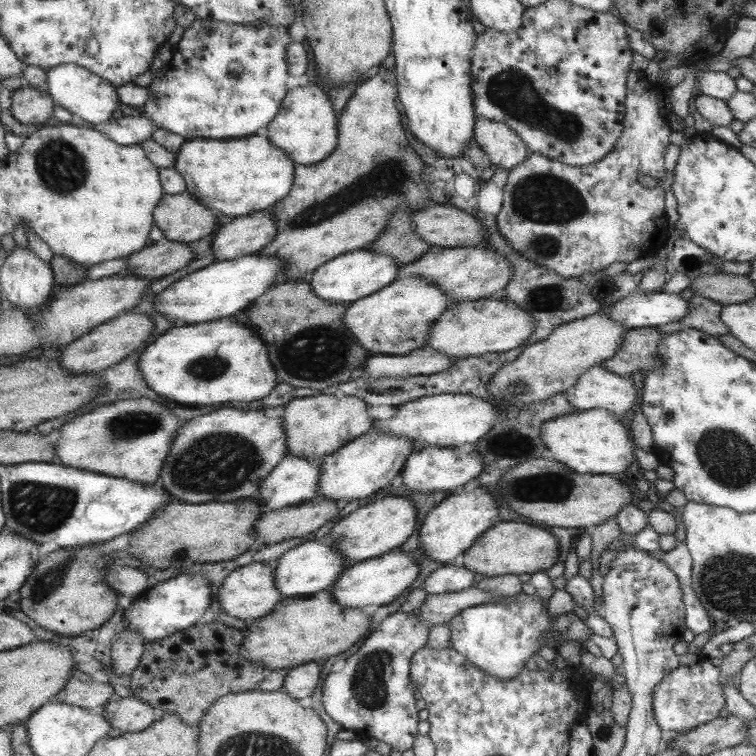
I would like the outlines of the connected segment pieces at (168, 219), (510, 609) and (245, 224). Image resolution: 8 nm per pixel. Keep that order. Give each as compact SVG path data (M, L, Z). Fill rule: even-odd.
M185 191L164 194L153 210L155 226L176 243L192 243L215 228L213 211Z
M521 592L510 602L485 603L458 612L447 623L450 630L448 644L479 670L485 670L495 678L511 680L541 646L546 646L539 636L549 628L549 622L551 618L543 601L535 594Z
M270 210L246 217L233 217L213 234L211 253L214 261L230 261L245 255L258 254L274 240L278 232Z

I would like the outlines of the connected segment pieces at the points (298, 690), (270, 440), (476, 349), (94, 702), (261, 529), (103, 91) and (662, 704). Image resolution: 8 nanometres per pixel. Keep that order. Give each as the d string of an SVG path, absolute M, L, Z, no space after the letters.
M311 661L287 669L280 690L290 695L291 698L299 699L310 696L319 680L319 672L321 672L319 665L320 663Z
M223 408L183 422L179 426L178 434L170 447L170 454L159 473L159 482L171 500L193 505L253 498L258 492L258 485L286 456L286 451L282 418L267 418L261 410Z
M477 299L452 303L438 320L430 325L426 345L449 359L479 356L485 353L502 353L517 348L531 336L533 321L526 311L511 301Z
M71 670L69 680L53 700L85 710L98 711L109 702L107 698L111 694L114 695L113 687L109 683L93 681L89 675Z
M315 495L311 501L297 506L264 512L254 523L255 540L272 545L295 537L306 538L305 534L315 532L326 521L334 518L341 504Z
M62 64L46 69L46 84L51 98L61 108L93 125L109 121L112 118L111 112L119 108L120 100L115 93L115 87L106 79L82 66Z
M699 659L693 666L679 665L663 676L653 692L654 719L662 733L683 733L713 721L724 708L725 700L720 685L721 671L707 659Z

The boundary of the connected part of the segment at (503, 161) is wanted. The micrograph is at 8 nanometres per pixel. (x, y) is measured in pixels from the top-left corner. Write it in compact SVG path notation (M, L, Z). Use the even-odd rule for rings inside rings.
M475 117L473 140L483 149L490 164L509 171L522 164L529 153L526 143L506 123Z

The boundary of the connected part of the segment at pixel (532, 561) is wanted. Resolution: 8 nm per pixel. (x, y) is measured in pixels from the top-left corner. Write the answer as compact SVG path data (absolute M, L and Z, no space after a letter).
M497 522L487 529L463 555L463 566L485 577L503 574L530 574L547 570L559 561L559 543L557 538L538 528L535 524L519 522Z

